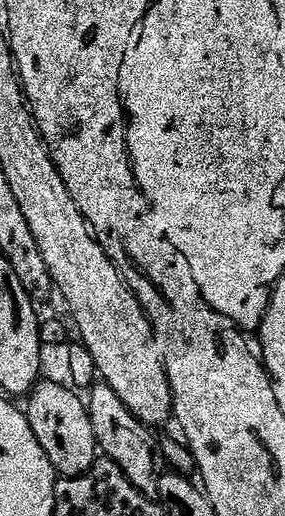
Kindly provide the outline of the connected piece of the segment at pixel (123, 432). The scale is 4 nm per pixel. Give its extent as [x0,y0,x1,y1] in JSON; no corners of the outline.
[88,384,160,498]

